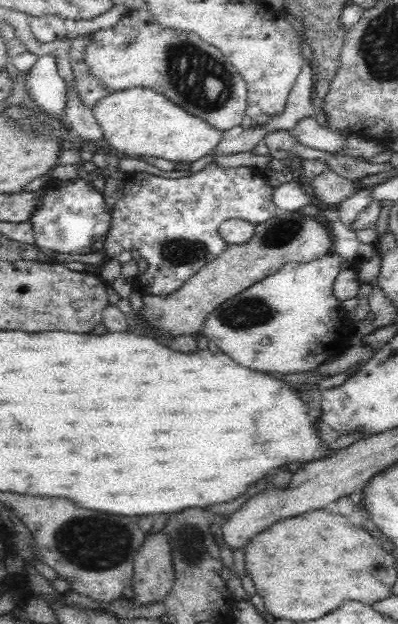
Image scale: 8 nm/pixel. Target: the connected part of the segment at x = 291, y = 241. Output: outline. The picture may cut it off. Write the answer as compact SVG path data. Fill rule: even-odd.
M278 211L275 217L256 226L253 237L245 245L228 245L219 257L202 266L193 277L169 295L153 296L144 290L141 297L143 305L134 315L146 329L140 335L149 338L164 335L170 339L177 339L181 335L196 337L214 309L249 289L250 285L269 277L269 274L291 261L310 262L327 254L331 237L317 221L303 219L303 216L296 211Z

